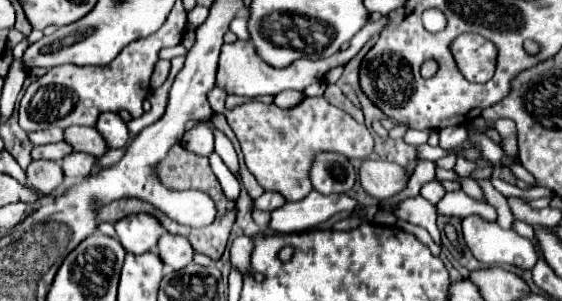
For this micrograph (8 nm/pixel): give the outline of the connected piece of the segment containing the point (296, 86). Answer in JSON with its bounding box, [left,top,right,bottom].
[217,16,387,96]

